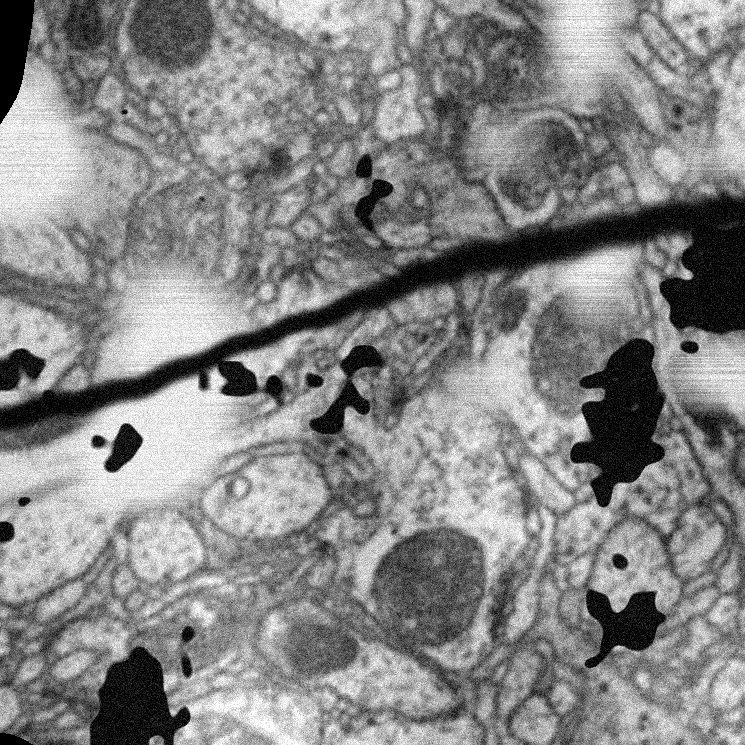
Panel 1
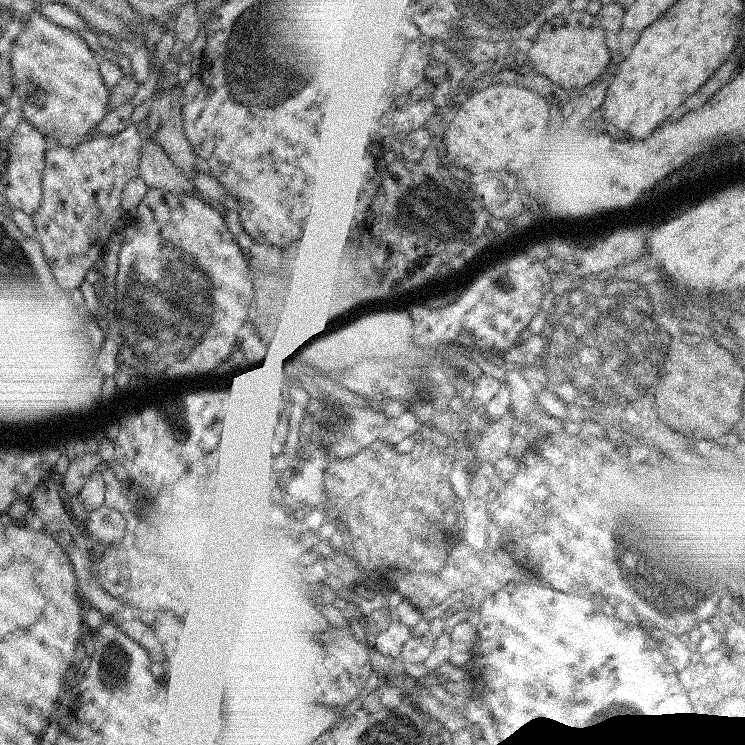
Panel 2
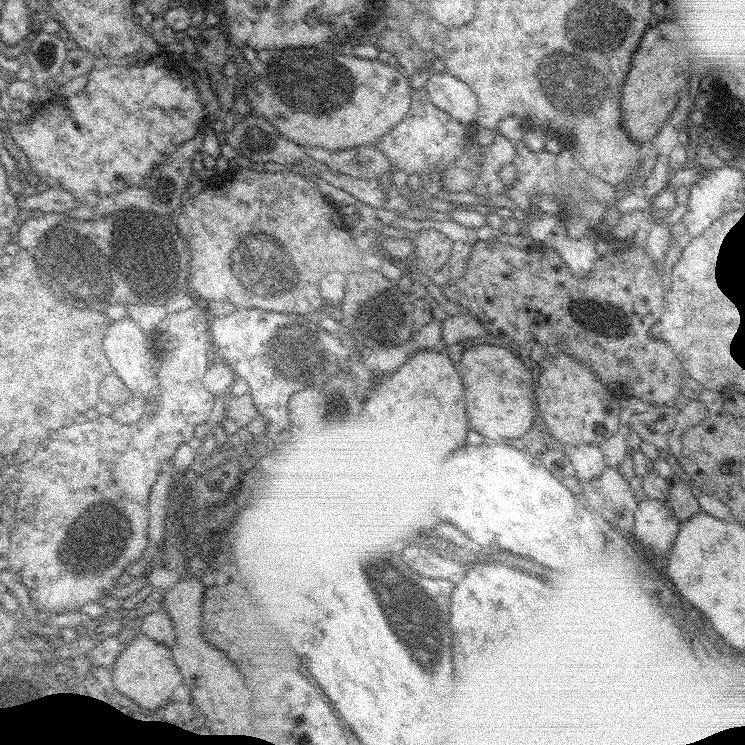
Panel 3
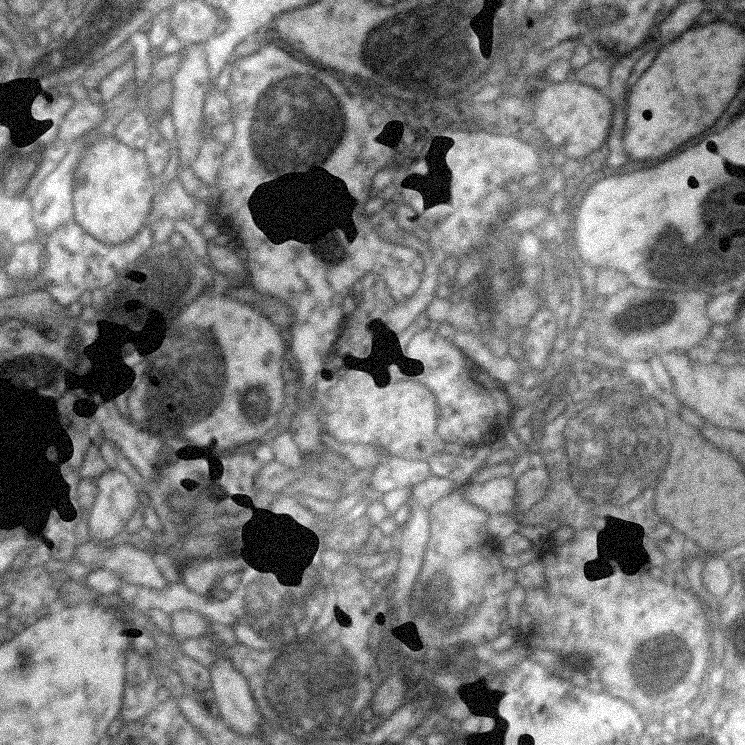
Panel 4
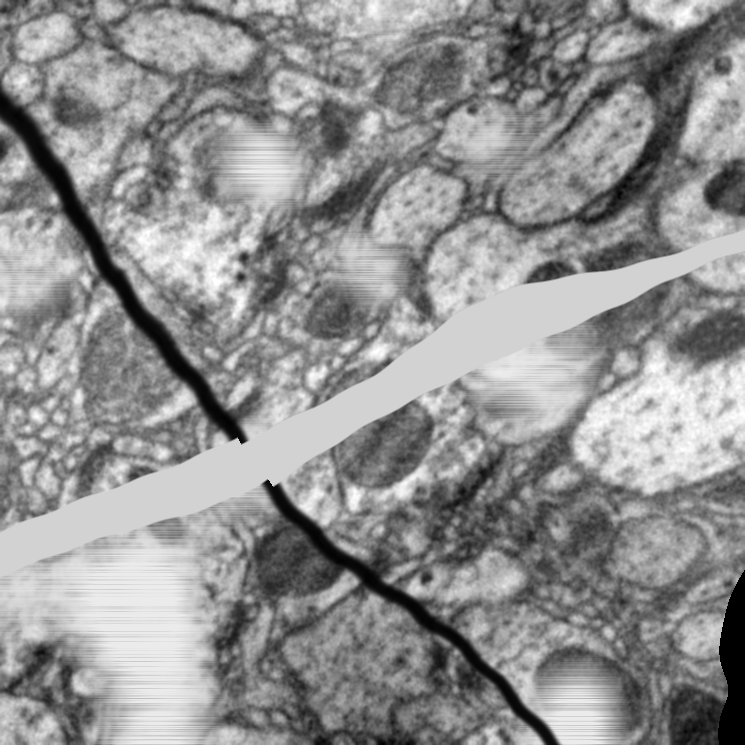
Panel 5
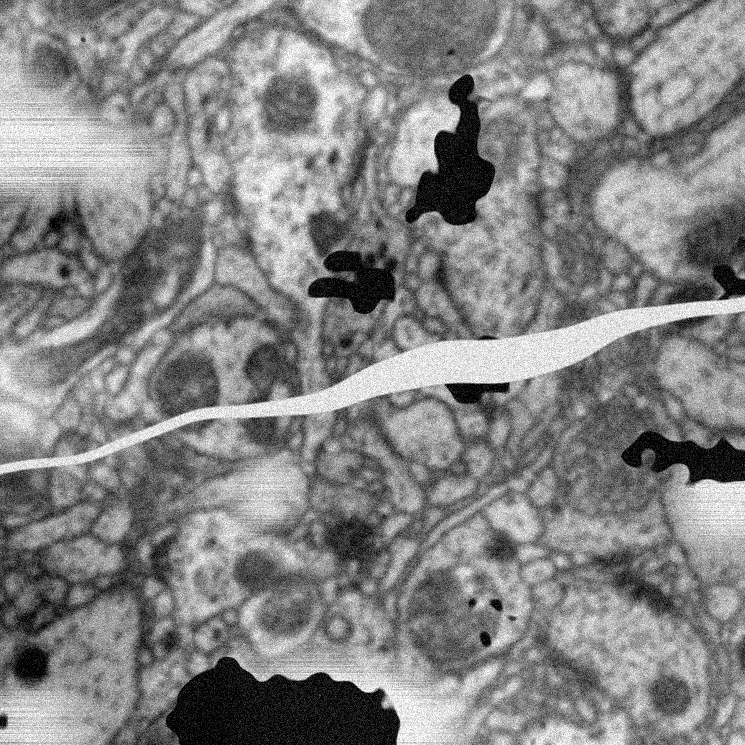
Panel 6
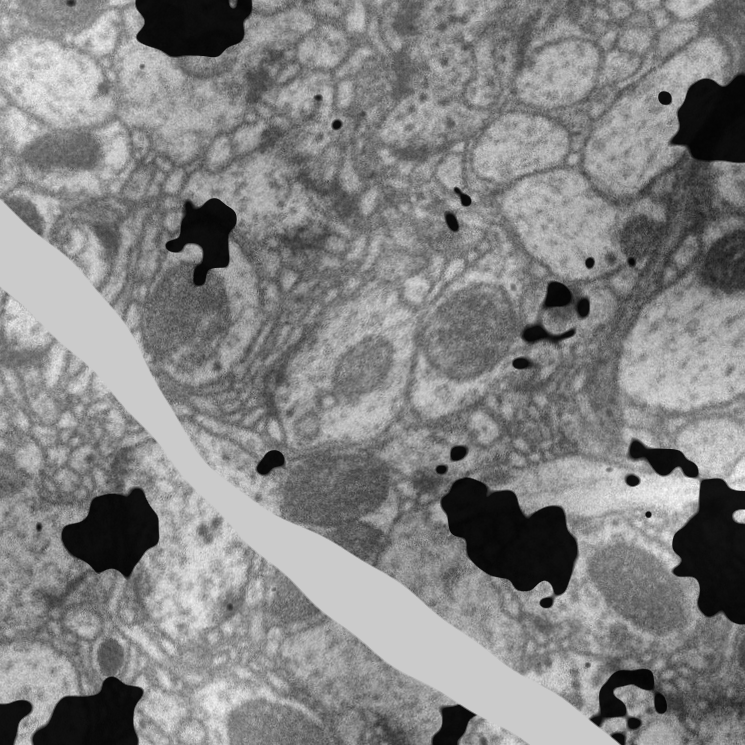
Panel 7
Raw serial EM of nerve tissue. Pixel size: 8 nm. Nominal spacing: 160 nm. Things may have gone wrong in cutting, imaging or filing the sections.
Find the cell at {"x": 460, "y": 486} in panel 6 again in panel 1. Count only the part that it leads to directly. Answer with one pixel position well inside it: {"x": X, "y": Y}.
{"x": 394, "y": 234}

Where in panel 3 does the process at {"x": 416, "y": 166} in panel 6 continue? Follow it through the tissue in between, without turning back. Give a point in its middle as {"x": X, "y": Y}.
{"x": 496, "y": 384}

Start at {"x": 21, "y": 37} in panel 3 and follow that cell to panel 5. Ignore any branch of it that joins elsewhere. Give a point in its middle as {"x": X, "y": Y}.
{"x": 83, "y": 684}

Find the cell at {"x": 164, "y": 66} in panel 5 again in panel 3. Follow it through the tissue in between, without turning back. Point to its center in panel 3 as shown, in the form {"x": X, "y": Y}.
{"x": 659, "y": 67}

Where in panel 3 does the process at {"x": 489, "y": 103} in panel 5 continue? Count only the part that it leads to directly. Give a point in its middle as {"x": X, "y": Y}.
{"x": 577, "y": 410}

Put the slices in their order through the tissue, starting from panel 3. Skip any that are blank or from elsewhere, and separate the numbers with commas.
3, 7, 5, 2, 1, 4, 6

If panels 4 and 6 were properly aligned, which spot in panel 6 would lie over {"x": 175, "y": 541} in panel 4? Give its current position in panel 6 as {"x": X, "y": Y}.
{"x": 176, "y": 547}

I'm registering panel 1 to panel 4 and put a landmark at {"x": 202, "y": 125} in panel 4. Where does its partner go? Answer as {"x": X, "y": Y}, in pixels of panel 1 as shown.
{"x": 528, "y": 603}

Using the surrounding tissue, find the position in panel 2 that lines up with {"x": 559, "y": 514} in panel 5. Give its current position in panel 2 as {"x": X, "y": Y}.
{"x": 606, "y": 348}

